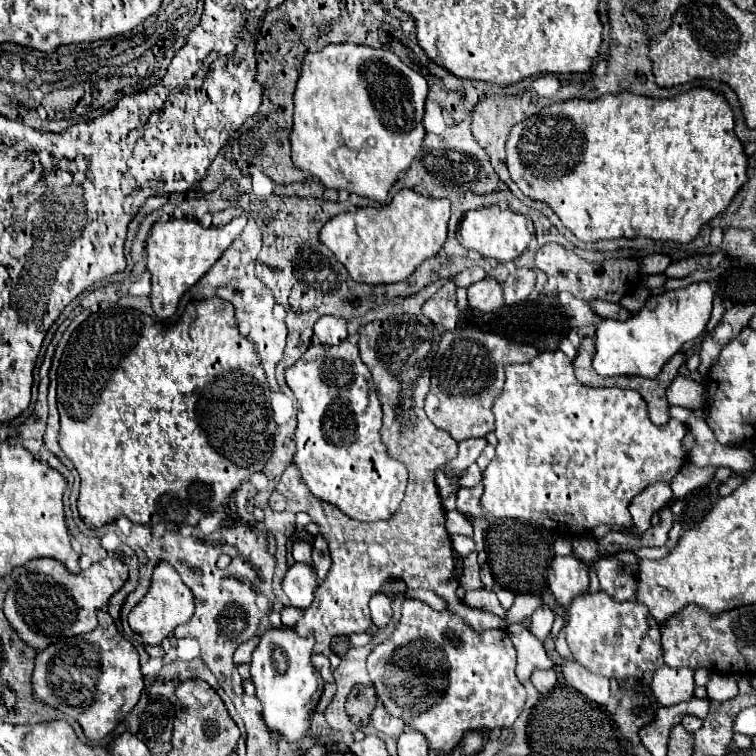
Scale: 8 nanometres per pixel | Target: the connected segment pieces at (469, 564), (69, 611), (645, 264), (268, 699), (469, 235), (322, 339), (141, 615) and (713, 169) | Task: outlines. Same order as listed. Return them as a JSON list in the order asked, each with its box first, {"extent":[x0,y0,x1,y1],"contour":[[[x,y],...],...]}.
[{"extent":[456,552,482,598],"contour":[[[474,552],[474,554],[464,558],[464,572],[462,572],[462,578],[460,578],[456,593],[459,598],[463,598],[466,592],[476,590],[476,588],[482,588],[482,582],[480,582],[476,552]]]},{"extent":[4,558,128,650],"contour":[[[36,558],[14,568],[10,576],[10,590],[4,600],[4,614],[28,646],[42,650],[48,644],[58,642],[62,636],[92,632],[98,626],[96,610],[106,606],[110,596],[118,592],[126,580],[128,566],[114,558],[100,560],[80,574],[68,572],[54,558]]]},{"extent":[642,254,672,274],"contour":[[[650,254],[642,260],[642,272],[644,274],[662,274],[672,264],[672,258],[668,254]]]},{"extent":[252,630,320,742],"contour":[[[292,630],[264,632],[256,652],[252,654],[252,680],[256,686],[256,698],[262,702],[262,718],[270,732],[278,734],[286,742],[298,742],[308,736],[310,718],[320,700],[318,676],[310,664],[314,640],[300,638]]]},{"extent":[458,206,534,262],"contour":[[[488,206],[488,208],[480,208],[480,210],[470,210],[464,216],[464,220],[460,222],[458,232],[460,232],[464,248],[476,250],[486,258],[496,258],[500,262],[508,262],[508,260],[518,258],[528,248],[528,244],[534,236],[534,224],[524,214],[512,212],[512,210],[500,208],[500,206]]]},{"extent":[314,316,348,346],"contour":[[[324,316],[314,324],[314,336],[318,338],[320,344],[330,344],[330,346],[340,344],[348,336],[346,320],[336,316]]]},{"extent":[128,562,194,646],"contour":[[[160,562],[152,574],[150,590],[132,608],[132,612],[128,614],[128,622],[130,622],[130,628],[136,634],[140,634],[146,644],[160,646],[162,640],[168,638],[176,626],[188,622],[188,618],[192,618],[192,614],[194,614],[194,594],[190,592],[190,588],[182,582],[178,572],[168,562]]]},{"extent":[506,88,748,244],"contour":[[[692,88],[688,92],[676,94],[674,98],[668,100],[658,100],[658,98],[648,98],[648,96],[638,96],[638,94],[608,94],[600,96],[596,100],[580,100],[572,98],[566,102],[550,104],[544,106],[538,114],[522,120],[516,124],[508,136],[508,146],[506,146],[506,162],[512,180],[518,184],[524,196],[532,200],[546,202],[558,218],[564,222],[572,234],[584,242],[596,242],[596,240],[612,240],[612,238],[652,238],[652,240],[674,240],[682,244],[690,244],[698,232],[702,230],[704,224],[708,224],[716,214],[724,212],[740,186],[748,182],[748,156],[744,152],[744,144],[736,138],[734,134],[734,116],[732,108],[722,92],[710,90],[710,88]]]}]

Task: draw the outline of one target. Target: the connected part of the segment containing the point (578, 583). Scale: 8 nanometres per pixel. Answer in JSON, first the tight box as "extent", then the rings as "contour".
{"extent":[548,556,590,606],"contour":[[[554,556],[548,568],[548,586],[562,606],[568,606],[574,596],[588,590],[590,564],[576,556]]]}

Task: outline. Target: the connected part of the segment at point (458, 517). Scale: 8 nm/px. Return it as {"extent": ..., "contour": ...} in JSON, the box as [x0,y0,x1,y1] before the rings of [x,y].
{"extent":[446,510,472,536],"contour":[[[452,510],[452,512],[446,512],[446,530],[450,534],[464,534],[464,536],[472,536],[472,528],[470,528],[470,522],[464,514]]]}

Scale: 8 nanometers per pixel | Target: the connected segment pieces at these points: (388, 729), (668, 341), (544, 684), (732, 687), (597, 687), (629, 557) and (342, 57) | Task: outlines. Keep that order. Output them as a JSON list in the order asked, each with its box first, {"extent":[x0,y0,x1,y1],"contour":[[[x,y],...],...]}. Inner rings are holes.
[{"extent":[372,700,404,738],"contour":[[[380,700],[376,702],[376,708],[372,712],[372,724],[376,730],[384,732],[386,736],[392,736],[392,738],[398,738],[402,732],[404,732],[404,722],[396,716],[390,716],[384,706],[380,706]]]},{"extent":[592,282,714,378],"contour":[[[700,282],[700,284],[688,286],[686,292],[684,290],[676,290],[676,292],[668,290],[664,294],[650,296],[646,300],[646,304],[638,312],[632,312],[630,318],[624,320],[624,322],[602,320],[598,330],[596,330],[596,336],[594,336],[594,344],[596,344],[596,352],[594,352],[594,358],[592,358],[594,370],[600,376],[620,376],[620,374],[646,376],[646,378],[658,376],[660,368],[666,364],[666,360],[670,356],[674,356],[682,348],[682,344],[696,340],[698,336],[702,336],[706,332],[706,324],[708,324],[710,314],[712,314],[712,298],[714,298],[714,292],[712,292],[710,284]]]},{"extent":[530,670,556,694],"contour":[[[536,670],[530,680],[536,686],[536,690],[542,694],[542,692],[548,692],[550,688],[554,688],[556,672],[554,670]]]},{"extent":[706,672,739,702],"contour":[[[712,672],[709,682],[706,684],[708,696],[712,700],[724,702],[735,698],[739,689],[736,679],[732,674]]]},{"extent":[562,658,610,706],"contour":[[[570,658],[562,660],[562,674],[564,674],[564,680],[572,688],[582,692],[590,700],[594,700],[594,702],[598,702],[602,706],[608,704],[608,698],[610,698],[610,680],[608,678],[590,674],[584,666],[580,666],[578,662],[574,662]]]},{"extent":[596,552,640,600],"contour":[[[618,552],[600,558],[596,562],[600,590],[616,600],[636,600],[638,564],[640,558],[634,552]]]},{"extent":[290,44,428,202],"contour":[[[330,44],[320,52],[306,54],[294,92],[294,128],[290,132],[294,164],[318,178],[326,188],[348,190],[376,202],[384,202],[400,172],[416,158],[426,130],[422,126],[428,82],[408,68],[394,52],[356,44]]]}]

